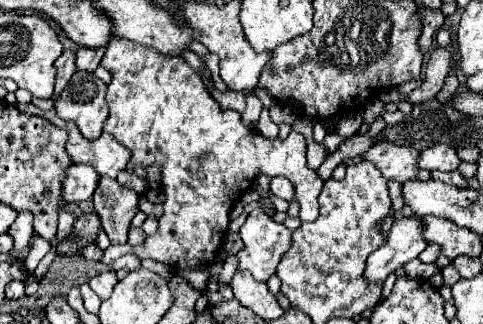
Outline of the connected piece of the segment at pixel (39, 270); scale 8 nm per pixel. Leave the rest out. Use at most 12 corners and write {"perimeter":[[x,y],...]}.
{"perimeter":[[56,238],[50,240],[50,252],[39,262],[34,275],[41,281],[55,257]]}

